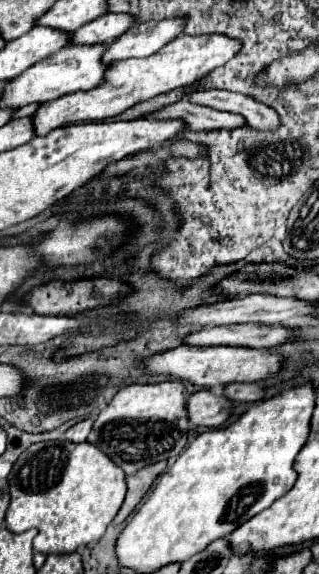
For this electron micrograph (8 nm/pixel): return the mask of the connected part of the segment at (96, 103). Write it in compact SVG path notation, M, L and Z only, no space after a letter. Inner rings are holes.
M178 35L172 43L162 47L158 53L142 59L124 59L112 65L106 73L106 81L100 87L90 91L76 91L74 95L66 95L62 99L54 99L54 103L44 103L34 113L36 135L46 135L52 129L76 121L102 121L108 117L116 117L124 113L128 107L148 101L160 93L168 93L176 87L188 87L198 79L210 75L216 67L228 63L234 55L238 55L242 41L230 39L226 35Z

